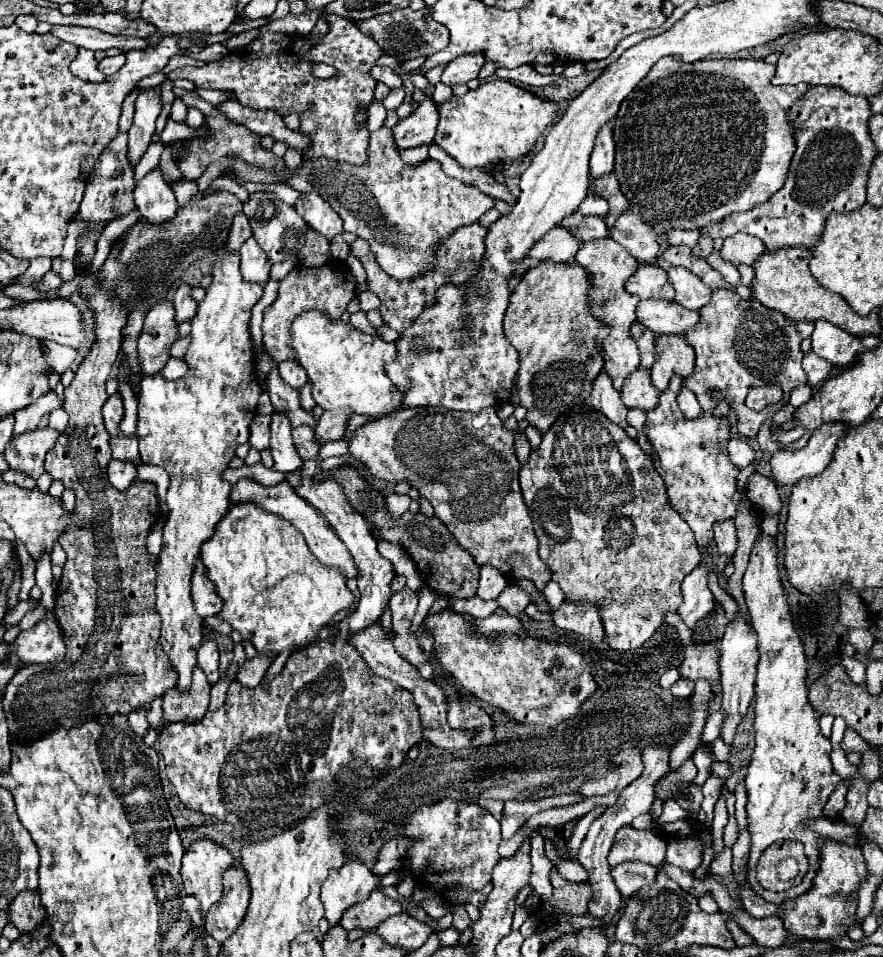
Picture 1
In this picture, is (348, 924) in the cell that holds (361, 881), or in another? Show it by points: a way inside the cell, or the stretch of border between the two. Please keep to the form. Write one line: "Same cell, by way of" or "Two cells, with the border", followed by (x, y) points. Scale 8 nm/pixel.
Two cells, with the border (339, 926), (344, 913), (347, 910), (351, 910), (358, 903), (363, 903), (371, 895), (372, 891), (382, 891), (387, 897), (397, 901)

